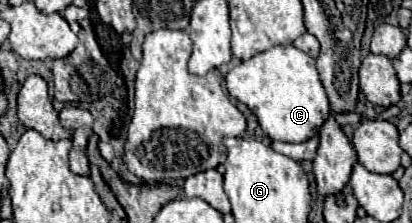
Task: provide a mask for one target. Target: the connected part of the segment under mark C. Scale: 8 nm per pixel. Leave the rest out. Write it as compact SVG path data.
M293 45L273 47L249 61L241 61L227 73L225 85L231 97L245 103L257 115L261 129L271 141L303 143L319 133L331 111L315 59Z

